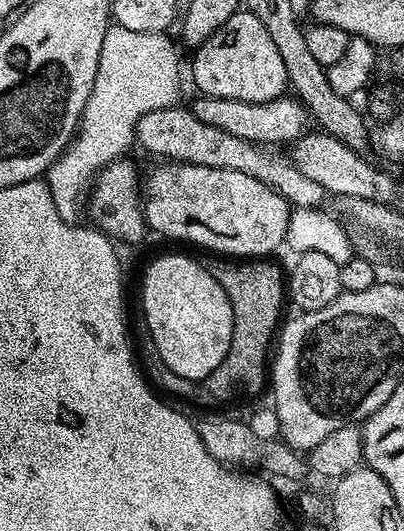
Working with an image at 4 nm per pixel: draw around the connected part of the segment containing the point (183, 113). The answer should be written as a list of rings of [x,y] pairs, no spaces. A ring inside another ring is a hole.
[[[174,104],[158,111],[146,111],[146,115],[142,115],[142,119],[138,119],[136,124],[135,144],[172,163],[242,171],[278,191],[288,200],[289,206],[298,209],[314,209],[325,204],[324,189],[318,187],[314,179],[306,179],[306,175],[302,175],[302,171],[298,171],[298,167],[292,162],[291,156],[284,154],[283,157],[280,154],[283,152],[273,151],[254,141],[238,139],[238,135],[226,135],[226,131],[218,131],[218,127],[202,123],[202,119],[192,114],[191,108],[180,108],[179,104]]]

